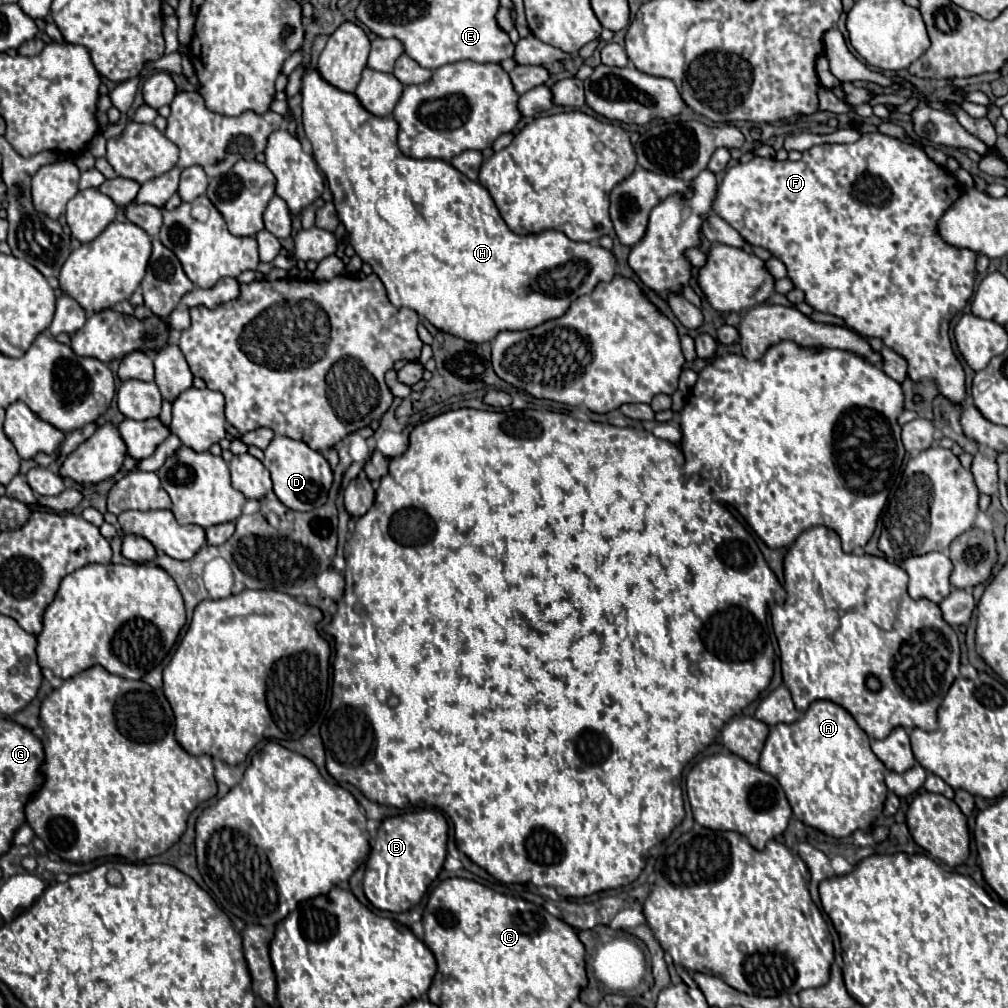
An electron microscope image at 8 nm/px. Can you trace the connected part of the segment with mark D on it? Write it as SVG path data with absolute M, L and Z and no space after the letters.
M276 435L264 451L264 467L270 471L276 497L294 511L312 511L326 503L332 485L332 469L322 453L310 449L304 441Z

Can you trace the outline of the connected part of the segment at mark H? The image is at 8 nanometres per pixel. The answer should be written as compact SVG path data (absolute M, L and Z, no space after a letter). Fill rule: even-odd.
M306 67L302 73L302 125L312 143L316 165L326 175L348 243L380 277L392 305L414 309L436 329L474 343L492 341L500 331L532 329L564 315L572 301L592 293L600 281L610 281L616 273L614 255L598 243L574 243L554 229L530 235L512 233L490 193L478 181L470 181L448 161L406 157L398 147L398 123L392 115L372 115L354 93L330 85L312 67ZM576 261L582 267L568 273L568 265ZM564 267L568 273L566 281L538 279Z

